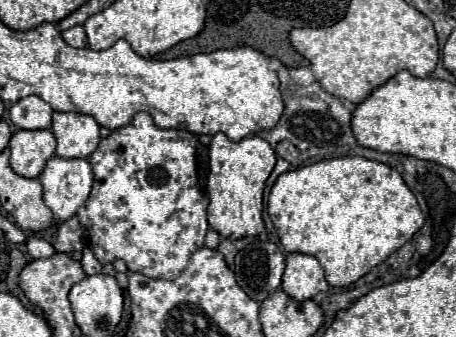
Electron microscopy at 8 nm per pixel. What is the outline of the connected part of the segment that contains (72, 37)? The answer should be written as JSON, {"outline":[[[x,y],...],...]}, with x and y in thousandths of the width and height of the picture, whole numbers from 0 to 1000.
{"outline":[[[167,74],[149,92],[136,92],[136,116],[158,134],[158,139],[193,139],[193,116],[189,116],[189,92],[180,74]]]}

